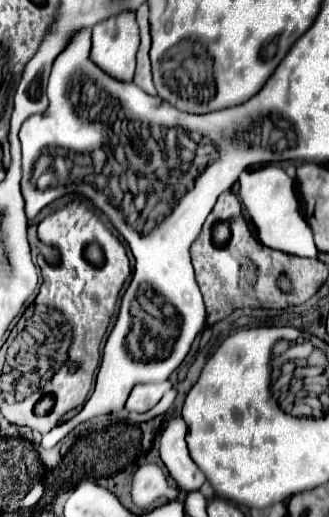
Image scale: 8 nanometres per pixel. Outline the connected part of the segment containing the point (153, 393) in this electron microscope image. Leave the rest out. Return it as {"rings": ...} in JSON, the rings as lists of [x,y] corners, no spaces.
{"rings":[[[170,381],[136,385],[136,387],[132,389],[128,401],[126,401],[126,409],[128,409],[128,411],[136,411],[136,413],[144,413],[144,411],[152,409],[170,387],[172,387]]]}

